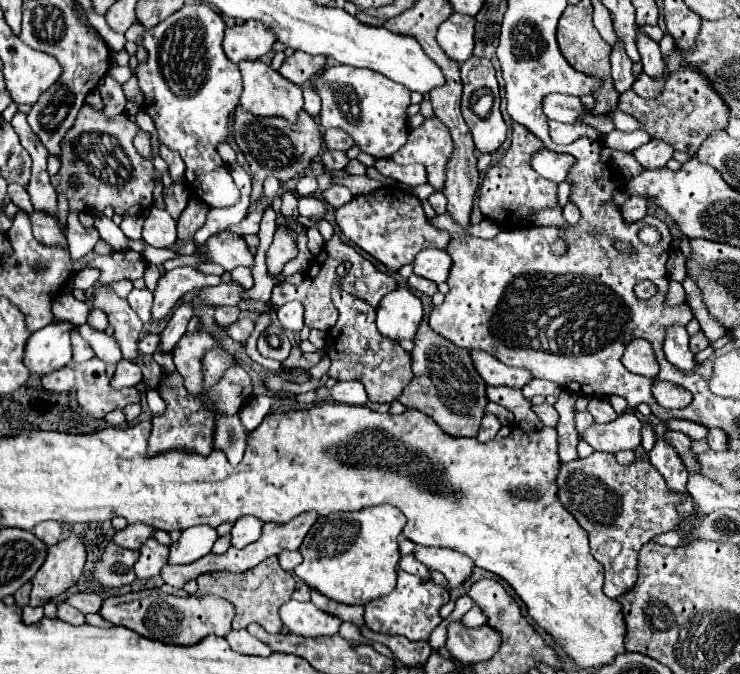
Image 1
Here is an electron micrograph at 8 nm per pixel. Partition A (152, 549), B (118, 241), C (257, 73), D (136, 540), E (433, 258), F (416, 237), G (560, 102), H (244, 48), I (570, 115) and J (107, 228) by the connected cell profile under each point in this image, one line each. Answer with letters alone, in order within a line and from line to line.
A
B J
C
D
E
F
G I
H

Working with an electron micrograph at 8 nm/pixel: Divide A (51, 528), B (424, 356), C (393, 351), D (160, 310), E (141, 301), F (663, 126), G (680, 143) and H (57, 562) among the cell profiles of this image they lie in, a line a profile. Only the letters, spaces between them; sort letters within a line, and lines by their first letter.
A
B
C
D
E
F G
H

